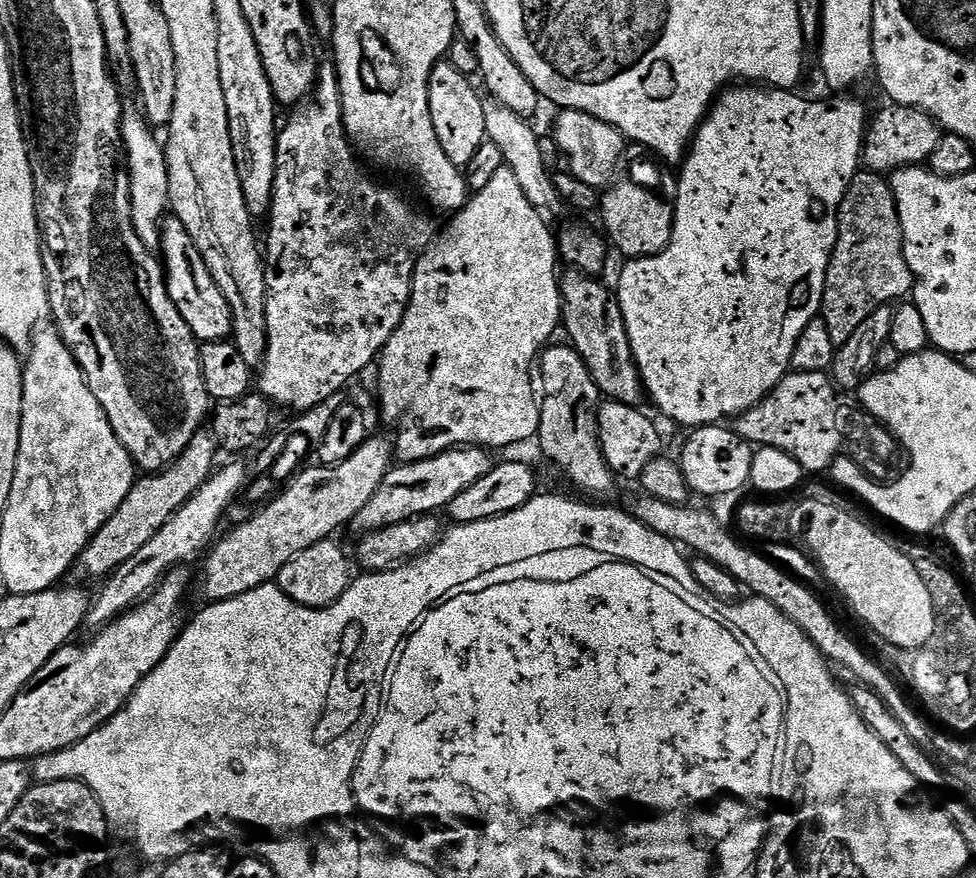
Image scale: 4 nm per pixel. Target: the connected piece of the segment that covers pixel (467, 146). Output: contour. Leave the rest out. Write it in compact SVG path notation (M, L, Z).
M448 60L437 63L428 80L428 101L435 133L438 134L438 140L442 143L442 148L450 158L450 162L459 168L467 167L474 154L487 141L485 115L482 111L484 100L471 82L467 75L459 72Z

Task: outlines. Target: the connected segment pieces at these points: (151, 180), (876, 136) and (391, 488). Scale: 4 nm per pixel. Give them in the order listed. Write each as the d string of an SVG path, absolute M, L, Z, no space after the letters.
M125 111L120 122L122 148L126 153L128 185L132 187L132 221L144 245L149 250L156 250L161 247L162 221L170 208L168 160L164 157L164 144L156 141L156 136L152 133L155 131L147 119L139 111L136 112Z
M892 104L871 117L864 137L862 164L869 172L891 174L900 168L915 168L931 161L942 129L938 121L930 114L917 108L907 108L901 104Z
M465 446L425 460L397 463L389 468L382 486L374 490L374 498L370 498L370 502L366 502L366 506L358 510L350 525L351 531L356 531L356 534L377 532L398 522L439 513L439 508L440 511L447 509L448 504L454 502L458 494L462 494L462 490L470 490L470 486L474 486L478 478L490 474L494 460L487 454L489 455L483 447Z

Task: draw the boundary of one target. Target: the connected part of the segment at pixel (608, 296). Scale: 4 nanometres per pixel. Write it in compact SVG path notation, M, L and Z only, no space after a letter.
M568 270L565 273L565 276L563 273L560 280L562 328L563 331L568 331L569 338L567 337L567 339L570 341L571 347L576 349L576 352L582 358L582 362L586 362L601 397L618 404L643 405L646 400L644 381L640 379L640 367L636 365L636 359L632 353L630 338L626 330L626 322L622 318L620 303L617 302L613 289L611 287L603 288L596 281L599 279L593 278L589 273L575 270Z

